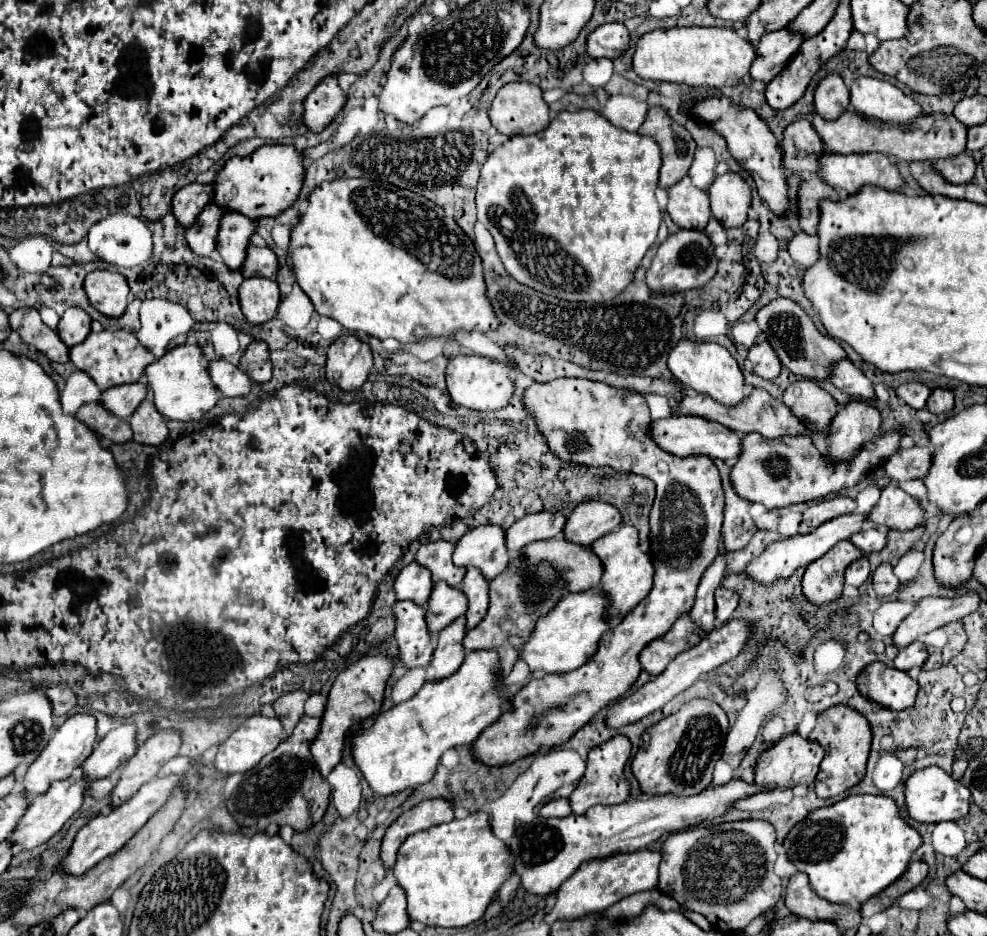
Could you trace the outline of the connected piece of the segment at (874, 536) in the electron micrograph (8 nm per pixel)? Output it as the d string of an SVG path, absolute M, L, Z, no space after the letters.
M865 528L865 532L859 532L857 536L851 536L851 542L861 548L863 552L879 552L887 546L887 534L879 532L877 528Z

